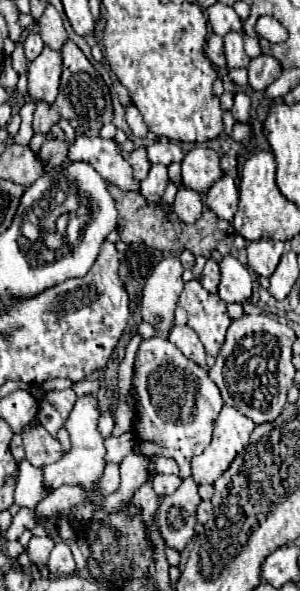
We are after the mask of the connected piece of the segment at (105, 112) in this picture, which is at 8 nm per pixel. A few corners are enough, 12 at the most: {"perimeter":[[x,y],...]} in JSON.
{"perimeter":[[68,39],[54,107],[36,105],[32,129],[60,117],[100,131],[114,119],[104,79]]}

